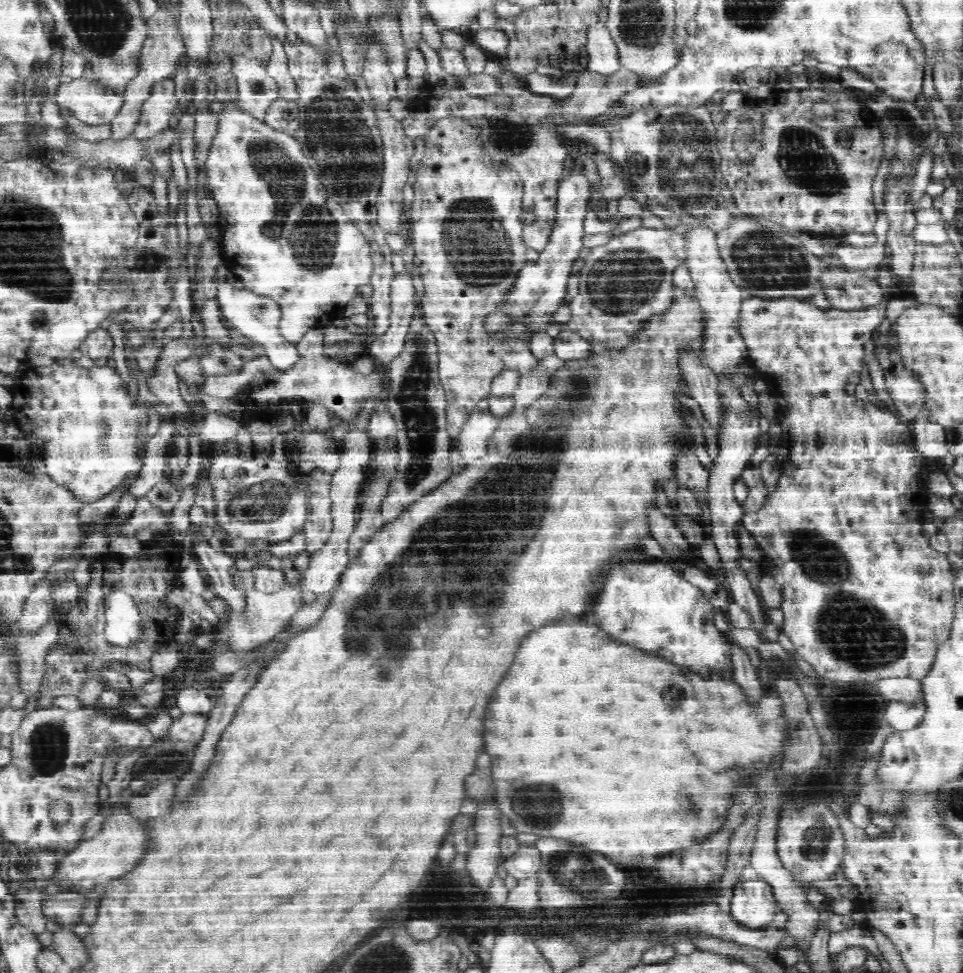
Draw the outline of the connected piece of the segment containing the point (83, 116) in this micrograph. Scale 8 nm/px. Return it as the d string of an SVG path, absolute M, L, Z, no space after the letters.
M75 78L60 84L54 103L62 112L71 112L87 124L108 125L123 106L125 87L120 92L96 79Z

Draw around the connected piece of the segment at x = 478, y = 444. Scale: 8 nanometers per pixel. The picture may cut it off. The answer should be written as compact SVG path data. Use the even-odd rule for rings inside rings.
M474 412L474 418L460 432L460 454L468 460L478 460L484 454L484 448L488 452L490 438L500 426L500 418L490 412Z

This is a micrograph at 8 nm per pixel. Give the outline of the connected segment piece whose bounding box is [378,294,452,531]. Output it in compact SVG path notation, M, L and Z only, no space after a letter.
M416 294L416 310L412 314L409 329L405 338L404 348L394 356L387 364L385 371L389 376L389 386L383 395L389 400L390 411L398 424L398 464L396 464L396 474L389 484L389 491L383 500L381 517L381 525L379 530L384 530L386 526L390 526L392 522L396 522L402 514L406 514L406 510L416 504L418 500L422 500L424 496L428 496L430 492L434 492L436 488L440 488L452 474L450 464L450 439L446 434L446 392L444 386L440 382L438 376L438 344L432 329L426 324L424 316L420 314L420 296Z

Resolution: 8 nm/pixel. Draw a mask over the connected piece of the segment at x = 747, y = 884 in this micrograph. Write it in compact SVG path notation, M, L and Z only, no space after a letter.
M762 877L744 879L734 888L731 914L740 923L752 928L769 926L779 911L772 885Z

